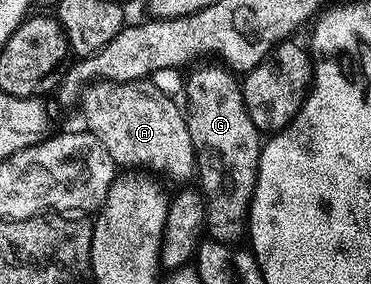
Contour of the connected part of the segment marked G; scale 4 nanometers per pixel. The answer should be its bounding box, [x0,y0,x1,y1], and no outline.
[186,65,262,244]

